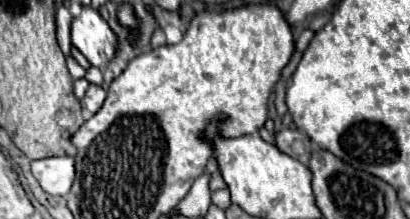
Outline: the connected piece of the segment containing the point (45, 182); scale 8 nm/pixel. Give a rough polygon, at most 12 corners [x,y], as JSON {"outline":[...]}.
{"outline":[[71,156],[33,160],[47,194],[67,196],[75,178]]}

